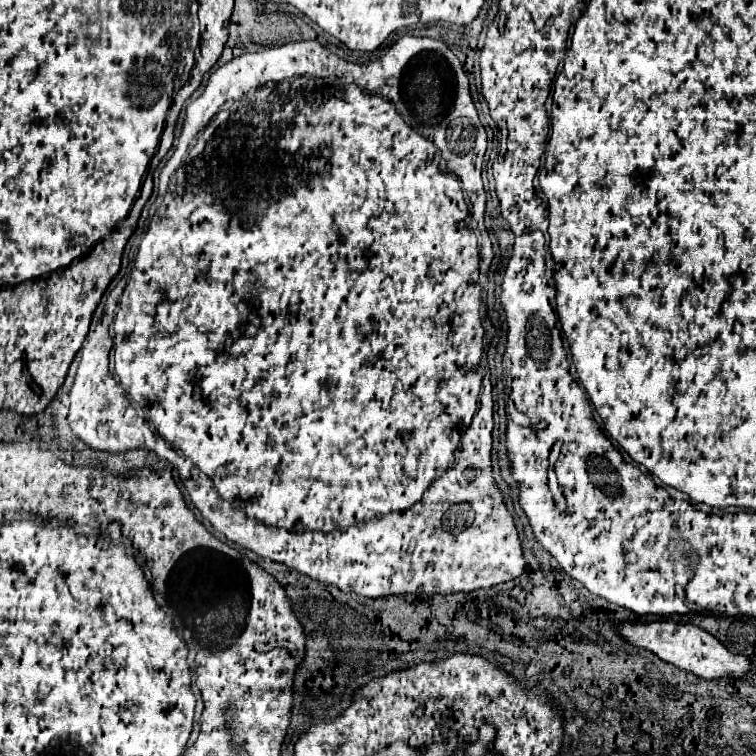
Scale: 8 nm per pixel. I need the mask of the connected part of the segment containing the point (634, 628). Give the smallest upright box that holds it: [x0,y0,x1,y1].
[619,621,753,679]

